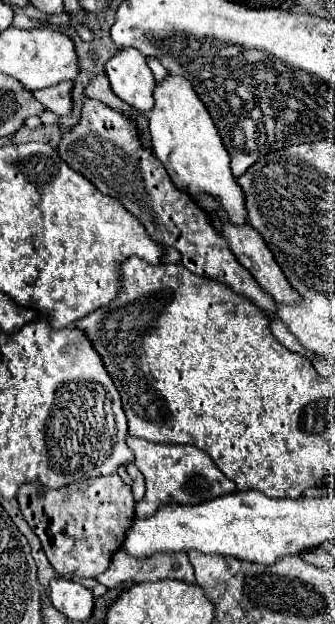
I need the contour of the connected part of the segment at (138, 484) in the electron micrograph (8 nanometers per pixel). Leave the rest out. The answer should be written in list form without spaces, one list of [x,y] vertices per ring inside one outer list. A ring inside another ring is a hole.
[[[133,463],[127,465],[127,473],[129,473],[131,479],[133,479],[133,485],[131,485],[133,497],[135,497],[135,501],[141,501],[143,495],[145,495],[145,479],[143,479],[143,475],[139,473],[139,469],[137,469]]]

